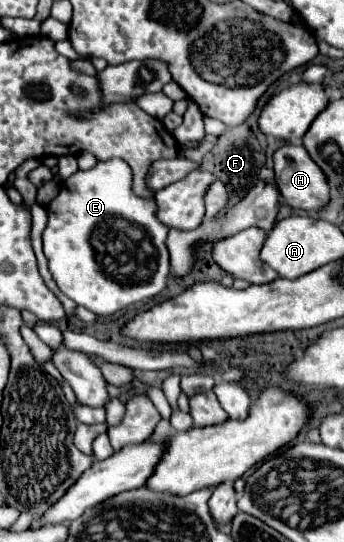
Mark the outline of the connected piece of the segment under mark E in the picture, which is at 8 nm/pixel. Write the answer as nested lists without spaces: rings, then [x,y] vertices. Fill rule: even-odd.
[[[123,159],[97,161],[97,165],[93,169],[87,169],[87,171],[79,169],[77,173],[73,173],[69,179],[63,181],[63,187],[61,187],[59,195],[45,209],[47,209],[47,215],[49,215],[49,221],[47,221],[47,227],[43,231],[43,253],[47,257],[49,271],[51,271],[53,279],[57,281],[59,289],[69,299],[73,299],[77,305],[93,311],[95,315],[113,315],[115,311],[125,309],[129,305],[137,305],[137,303],[149,301],[151,297],[159,295],[167,287],[167,279],[169,279],[169,251],[167,251],[165,239],[167,239],[167,231],[169,229],[163,223],[157,223],[157,219],[155,219],[155,209],[157,209],[155,201],[153,199],[141,199],[141,197],[137,197],[133,193],[133,171],[131,171],[131,167]]]

